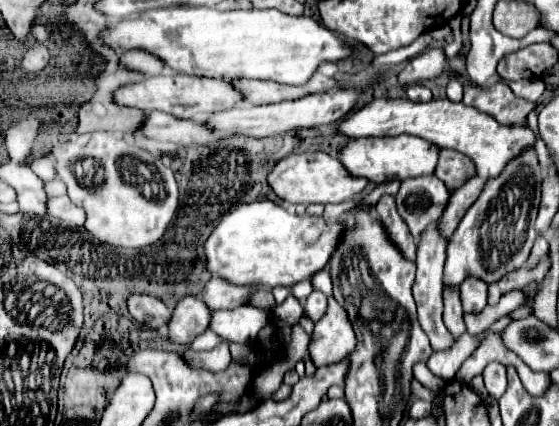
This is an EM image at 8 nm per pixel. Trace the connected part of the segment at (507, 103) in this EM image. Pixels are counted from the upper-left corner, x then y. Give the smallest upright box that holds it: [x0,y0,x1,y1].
[463,81,535,125]

